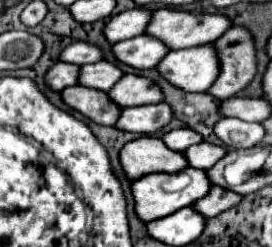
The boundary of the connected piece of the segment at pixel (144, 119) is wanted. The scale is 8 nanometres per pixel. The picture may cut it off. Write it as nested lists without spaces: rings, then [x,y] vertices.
[[[156,103],[148,107],[128,107],[122,111],[116,127],[122,131],[152,135],[172,121],[172,107],[168,103]]]

